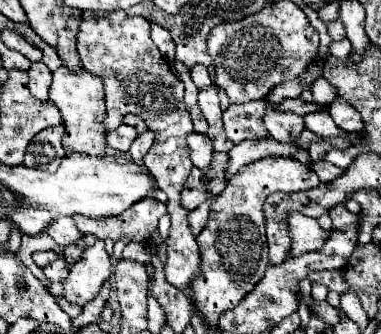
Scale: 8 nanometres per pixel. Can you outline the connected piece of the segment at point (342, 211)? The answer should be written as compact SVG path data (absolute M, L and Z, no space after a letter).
M339 203L335 205L333 209L329 209L329 217L333 221L333 227L335 229L341 229L341 227L349 227L349 223L357 223L357 217L353 213L347 211L345 203Z

